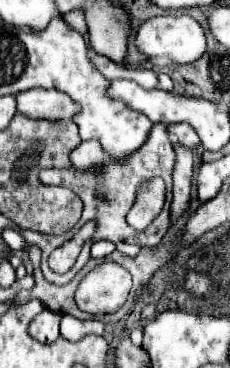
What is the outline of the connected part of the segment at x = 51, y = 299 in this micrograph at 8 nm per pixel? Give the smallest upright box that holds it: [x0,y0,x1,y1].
[28,246,102,318]

